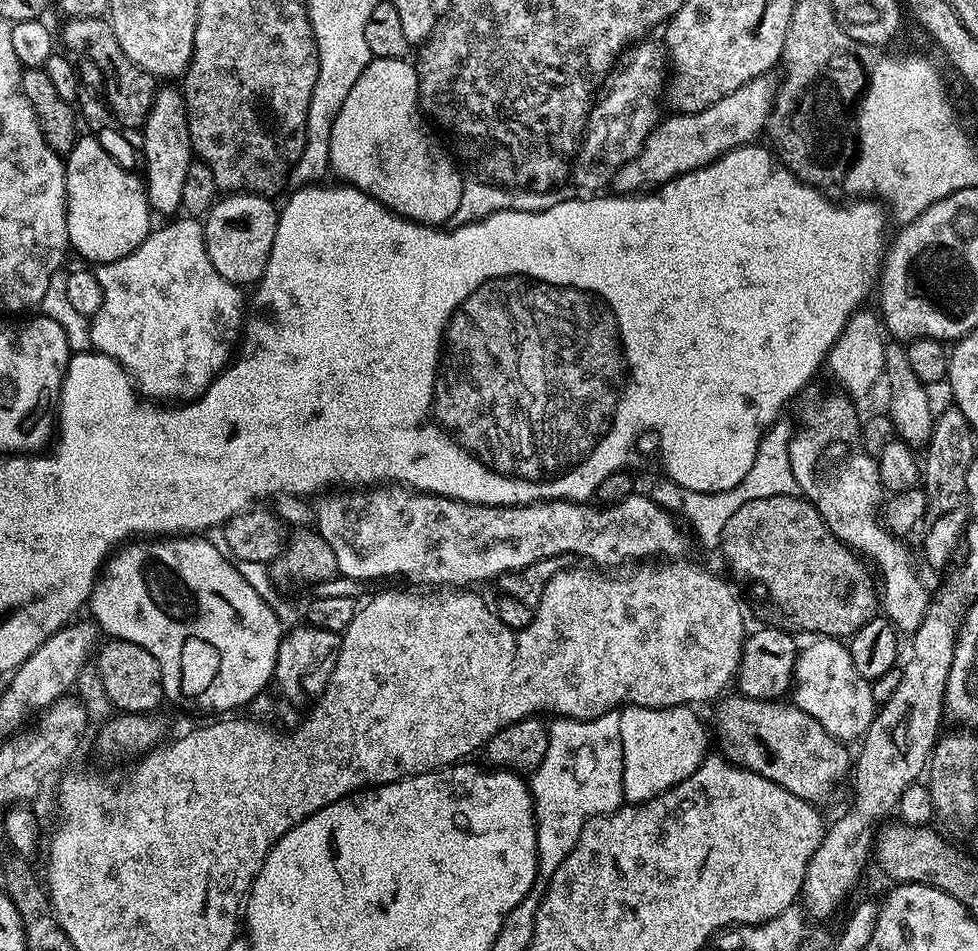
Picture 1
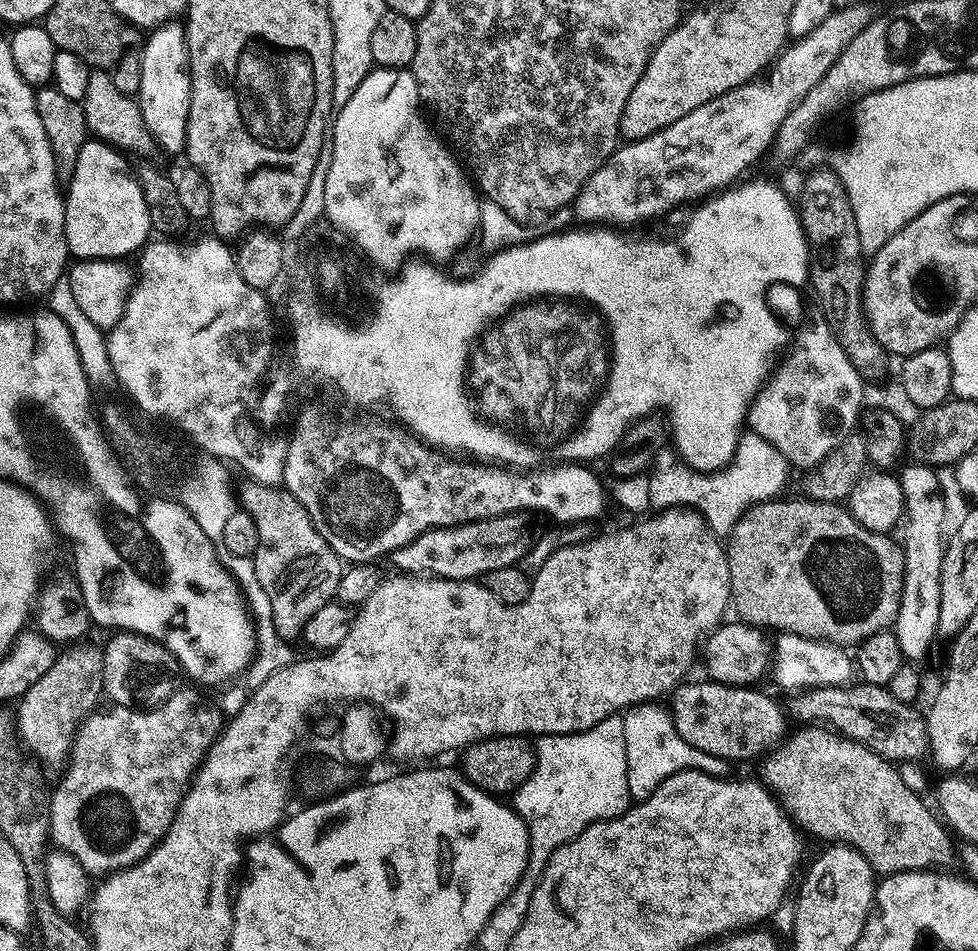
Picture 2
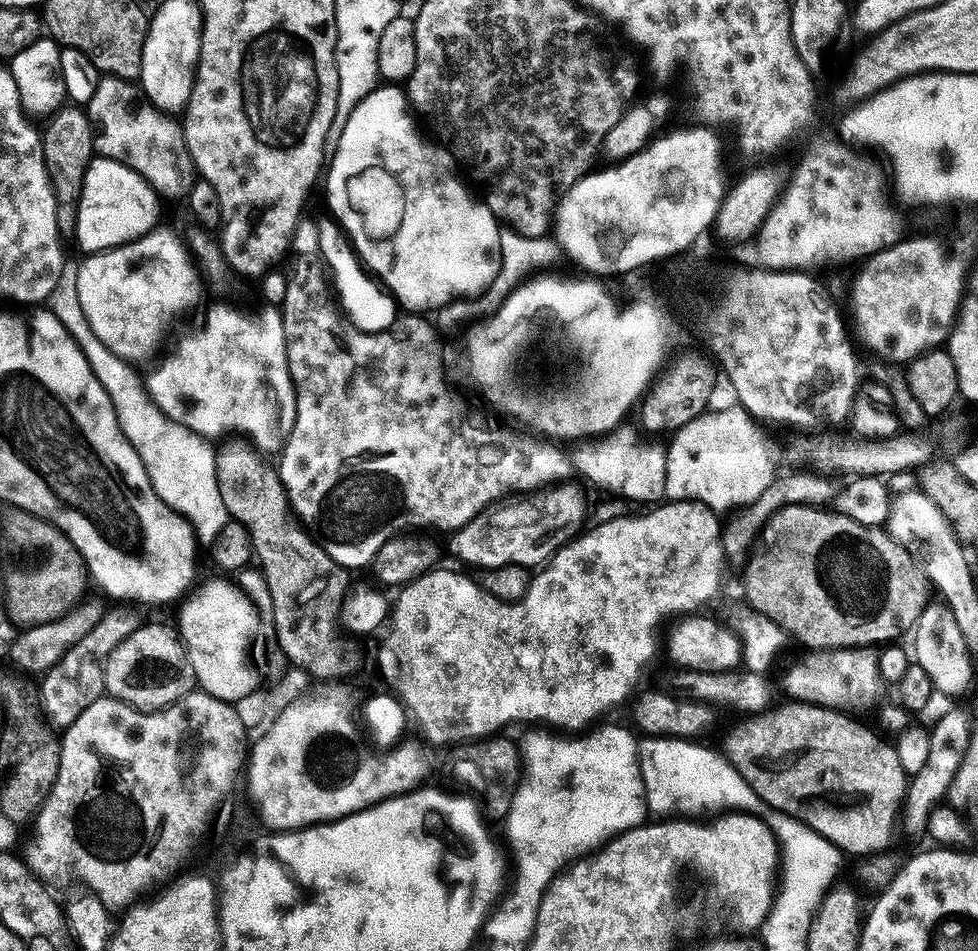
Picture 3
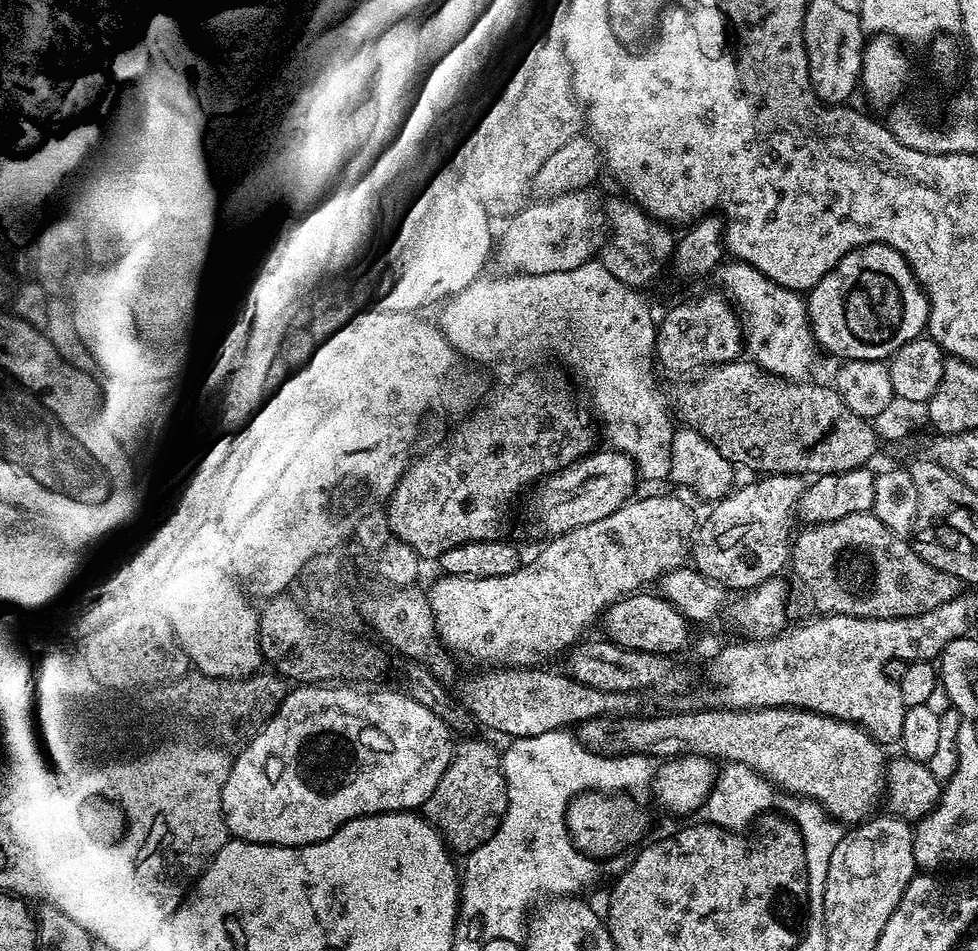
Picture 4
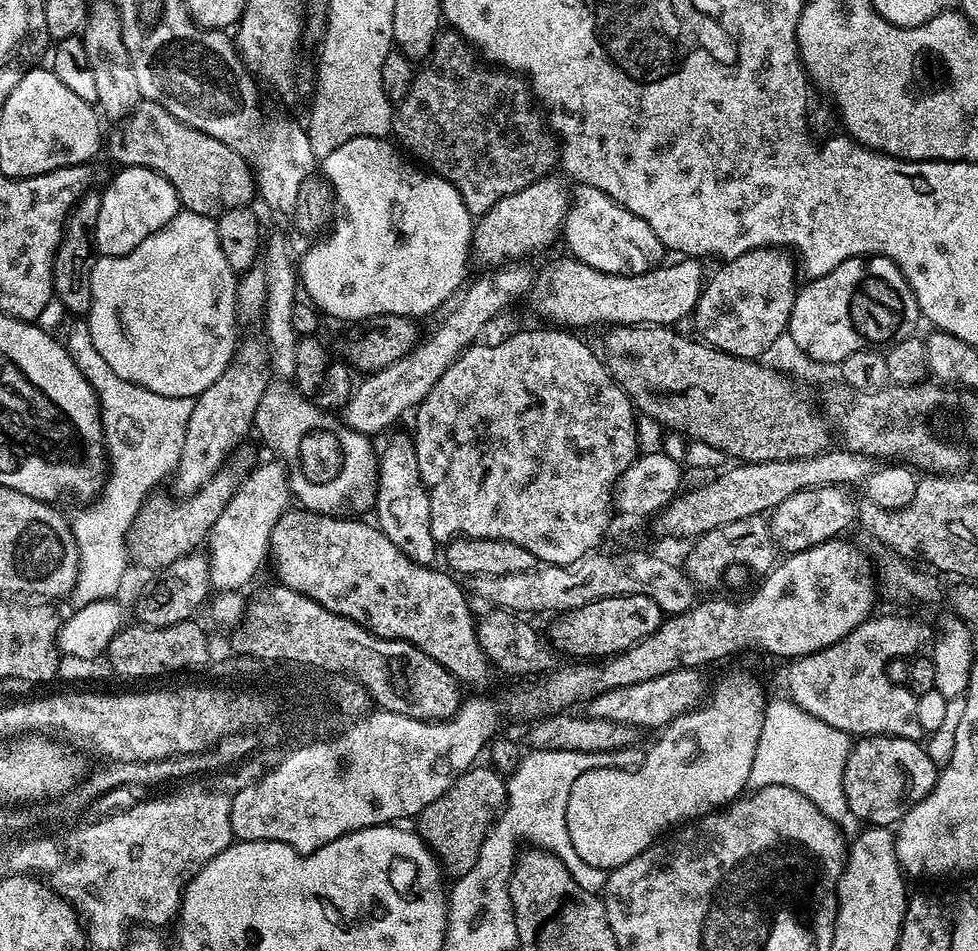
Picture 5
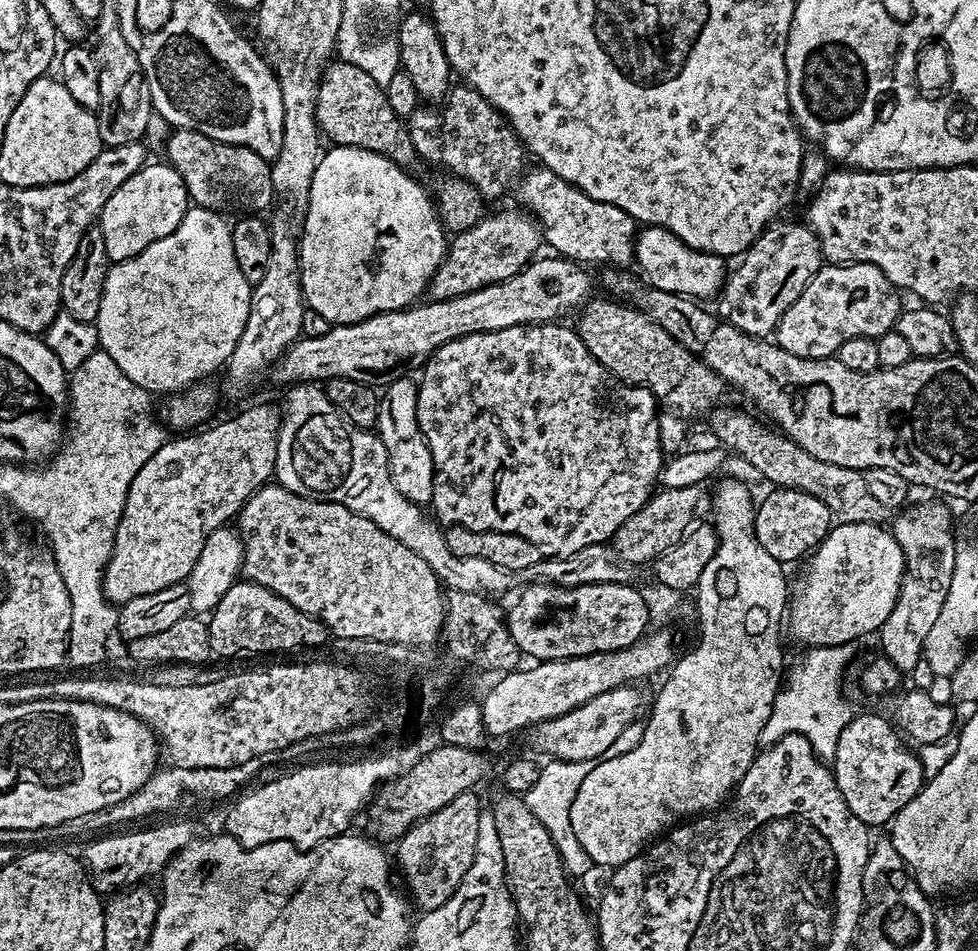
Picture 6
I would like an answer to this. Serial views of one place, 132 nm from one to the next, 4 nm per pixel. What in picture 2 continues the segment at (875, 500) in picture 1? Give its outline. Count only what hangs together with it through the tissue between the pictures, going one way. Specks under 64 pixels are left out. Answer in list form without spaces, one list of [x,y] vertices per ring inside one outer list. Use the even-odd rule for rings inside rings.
[[[824,324],[810,325],[797,338],[796,349],[775,365],[767,384],[748,409],[747,427],[766,438],[793,469],[812,470],[827,461],[855,430],[864,408],[865,377],[848,356],[837,333],[829,328]]]

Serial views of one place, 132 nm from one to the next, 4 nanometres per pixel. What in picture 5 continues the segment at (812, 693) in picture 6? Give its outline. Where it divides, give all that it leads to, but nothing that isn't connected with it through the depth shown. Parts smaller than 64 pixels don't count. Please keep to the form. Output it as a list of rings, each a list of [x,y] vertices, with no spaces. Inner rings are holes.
[[[787,698],[772,699],[765,705],[762,731],[754,752],[748,785],[751,789],[768,785],[784,785],[798,790],[818,806],[836,824],[841,833],[852,836],[860,828],[860,821],[846,802],[844,776],[846,758],[852,745],[848,733],[814,718]]]

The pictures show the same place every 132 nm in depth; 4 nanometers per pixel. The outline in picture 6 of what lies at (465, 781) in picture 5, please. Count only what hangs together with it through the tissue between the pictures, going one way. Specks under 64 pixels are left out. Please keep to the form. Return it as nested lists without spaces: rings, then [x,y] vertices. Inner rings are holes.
[[[475,791],[458,794],[454,802],[446,802],[442,810],[434,810],[434,814],[418,821],[395,845],[395,863],[396,860],[400,863],[400,872],[408,879],[408,888],[416,895],[421,913],[433,912],[445,904],[454,890],[458,890],[462,878],[466,878],[466,870],[470,870],[474,862],[482,815],[476,795]]]

